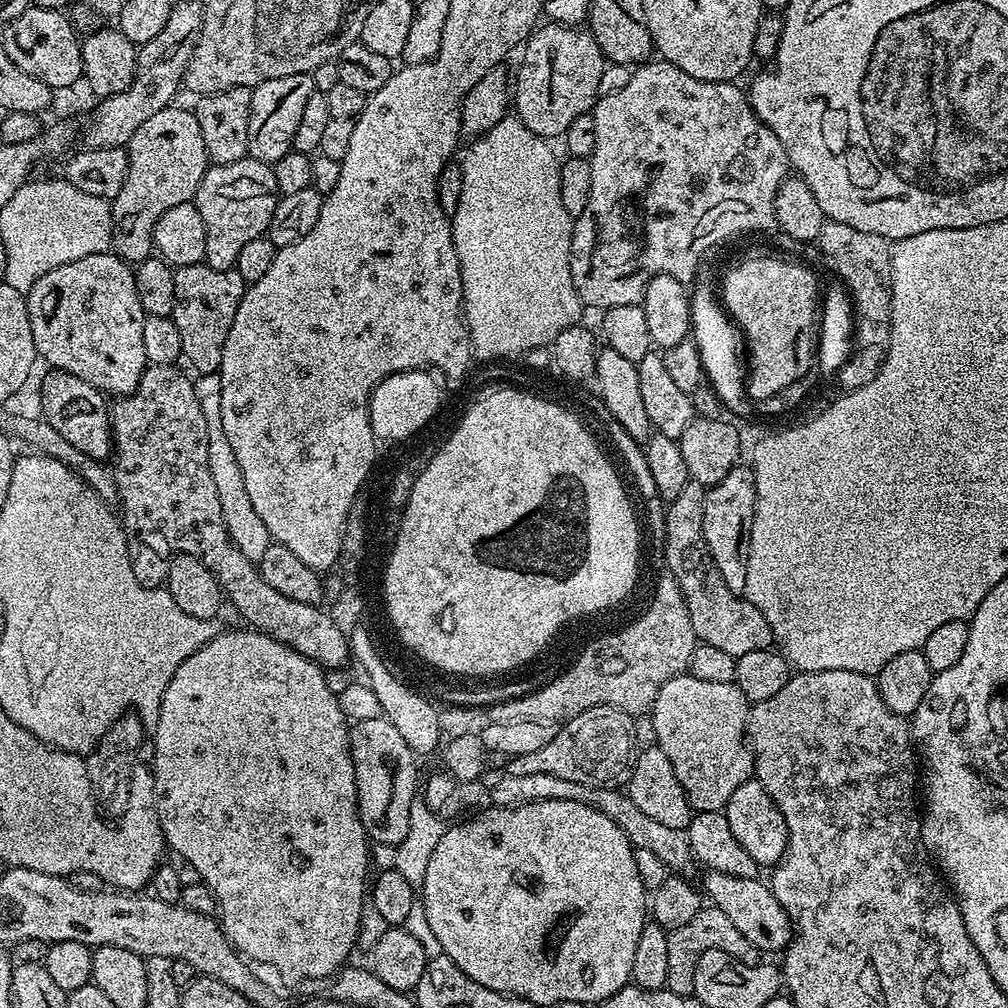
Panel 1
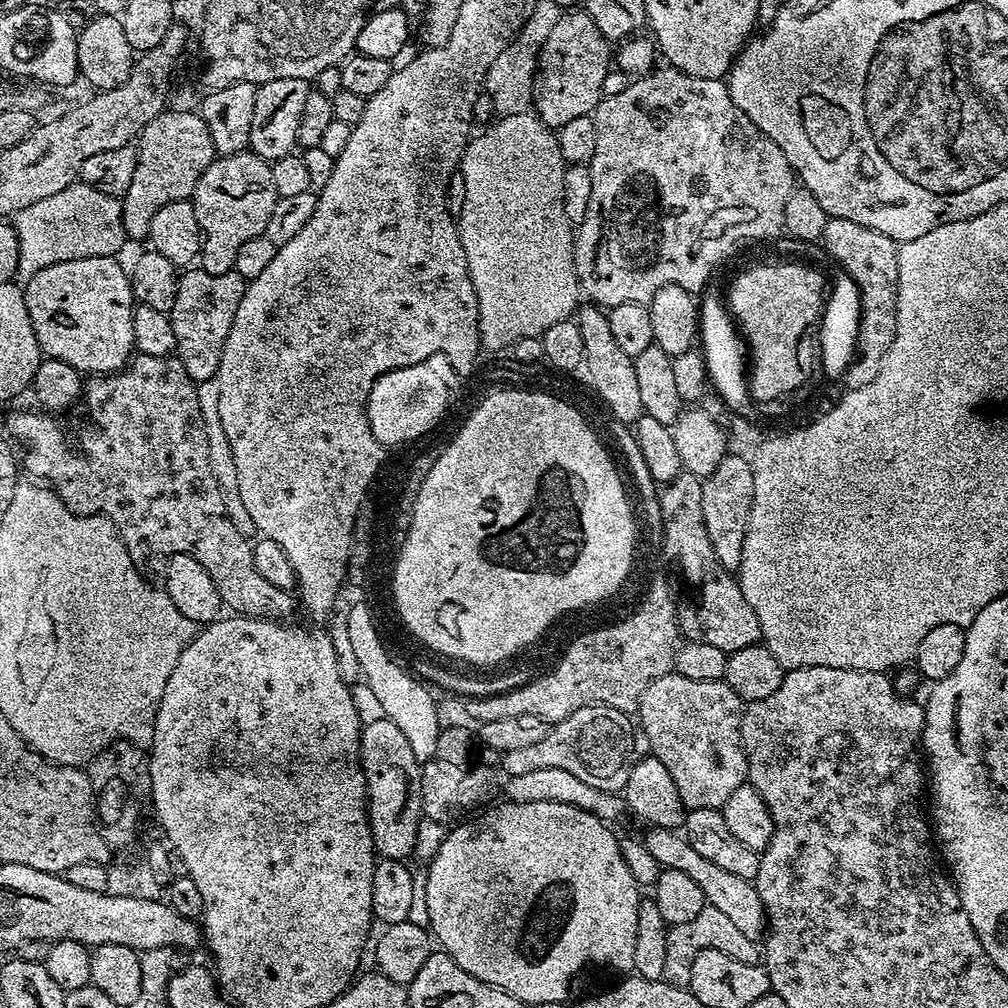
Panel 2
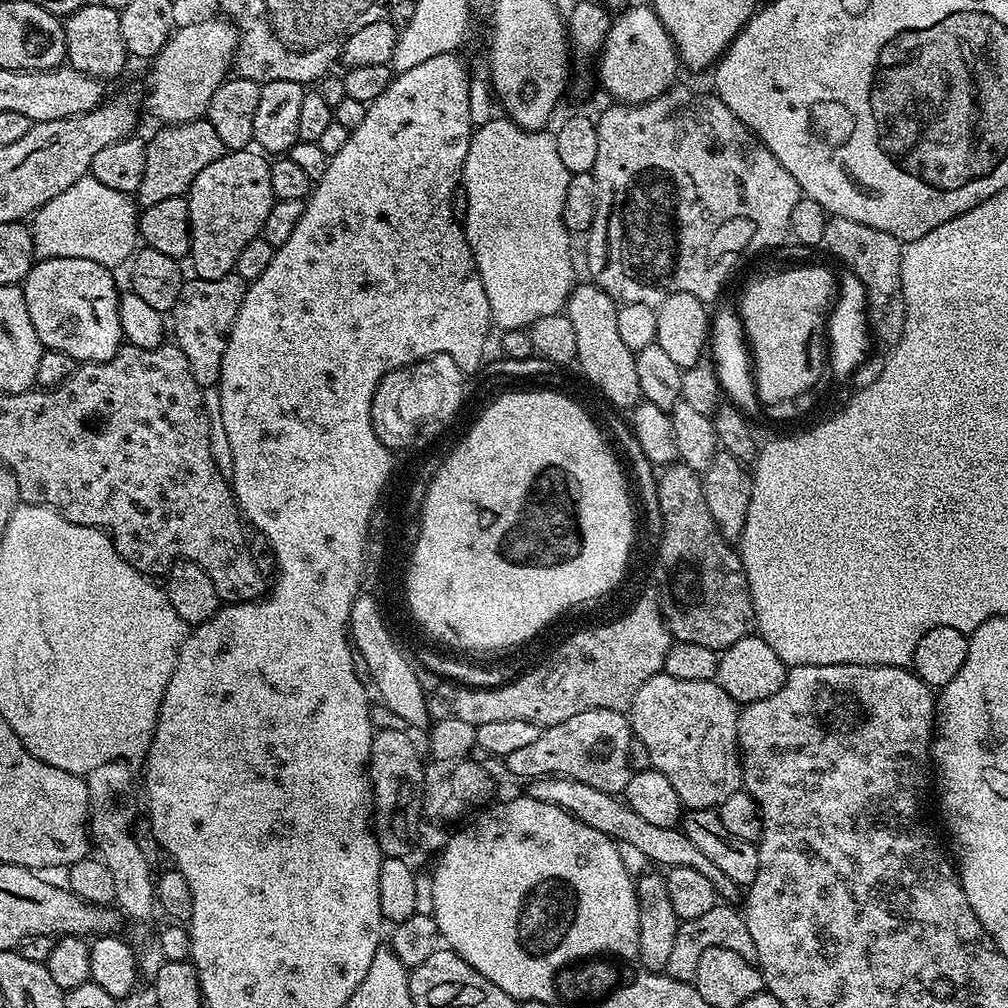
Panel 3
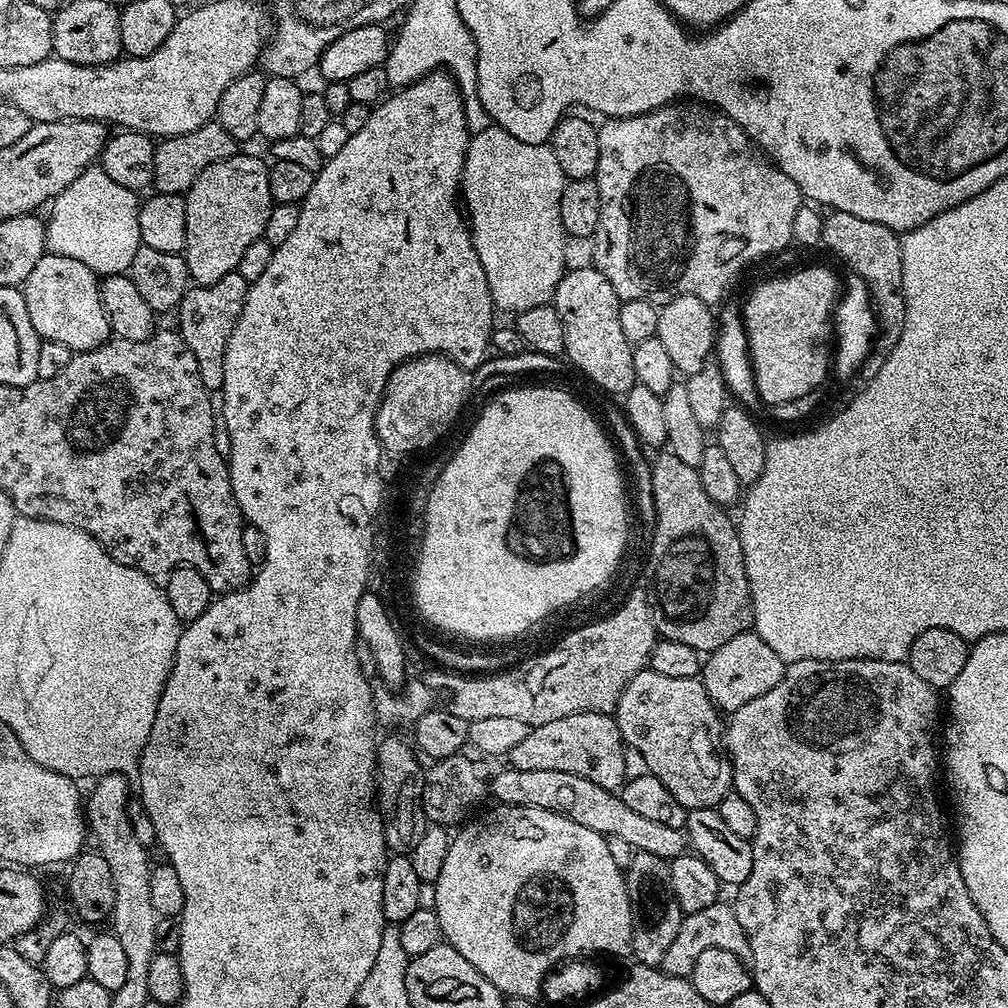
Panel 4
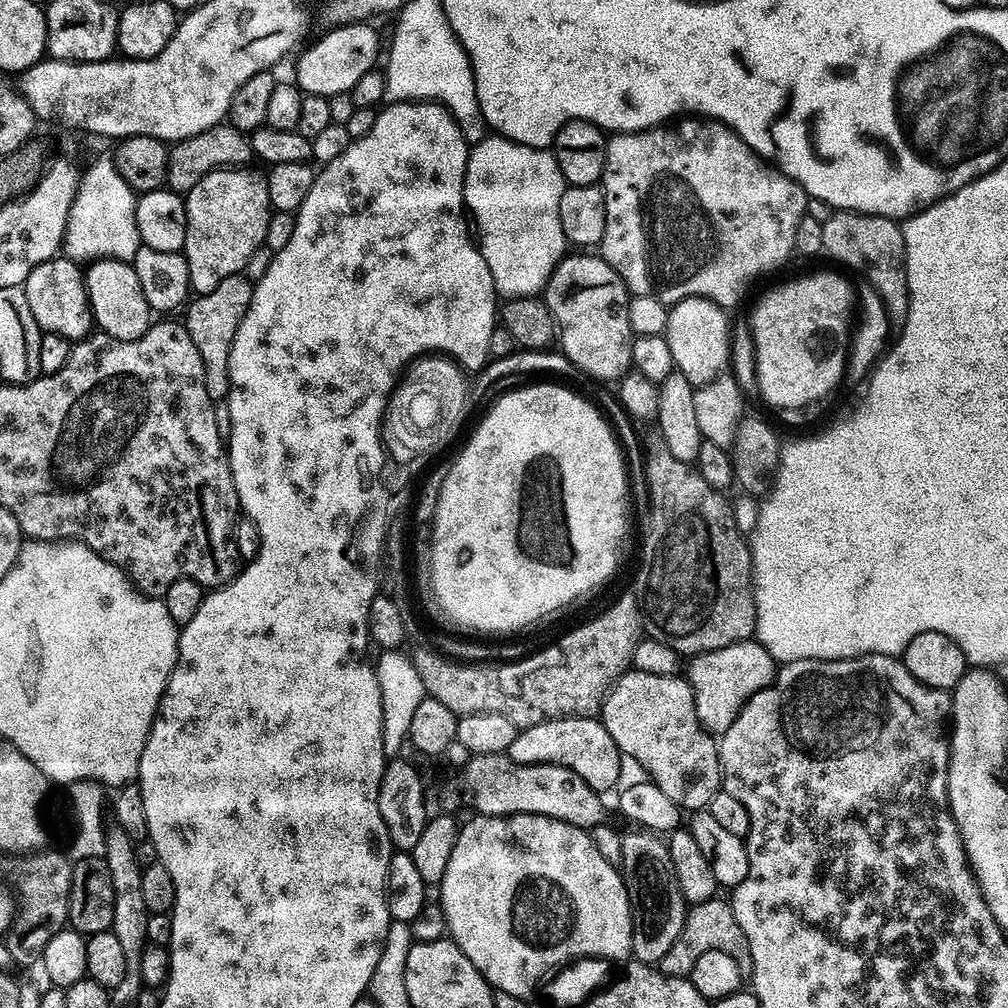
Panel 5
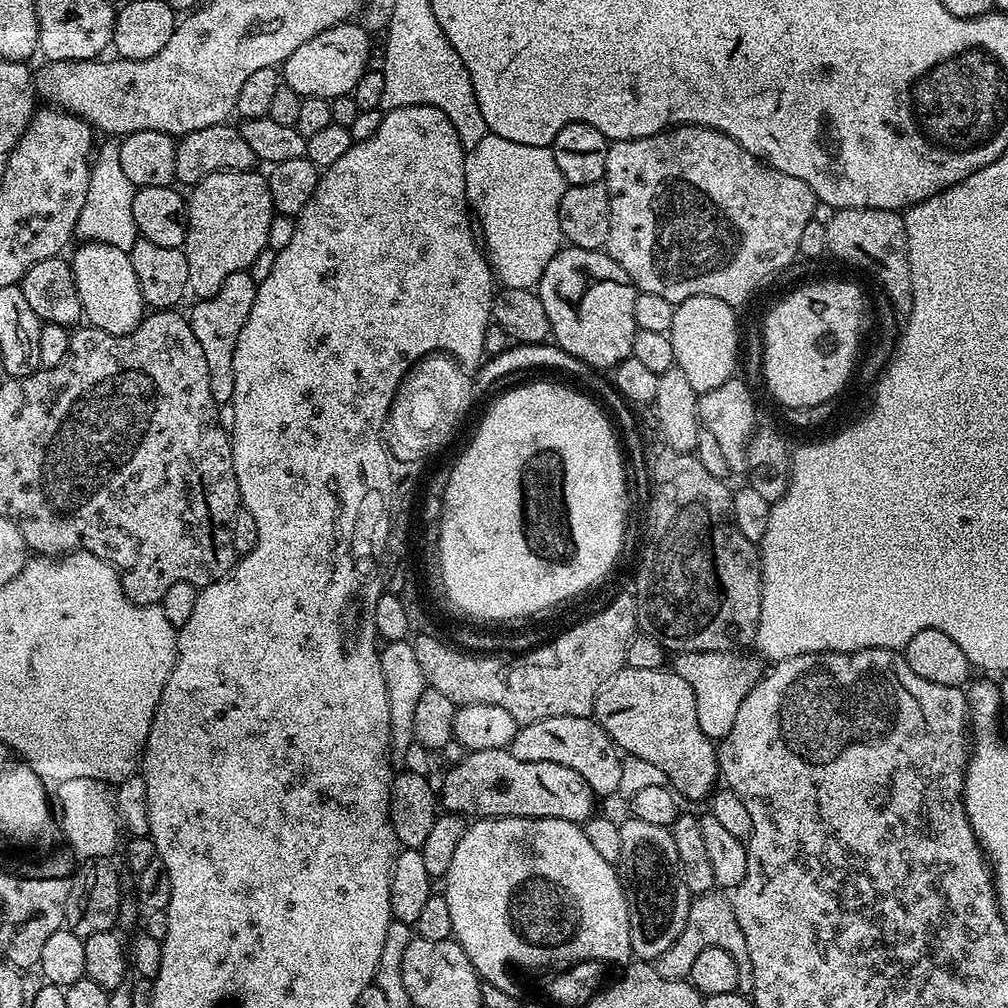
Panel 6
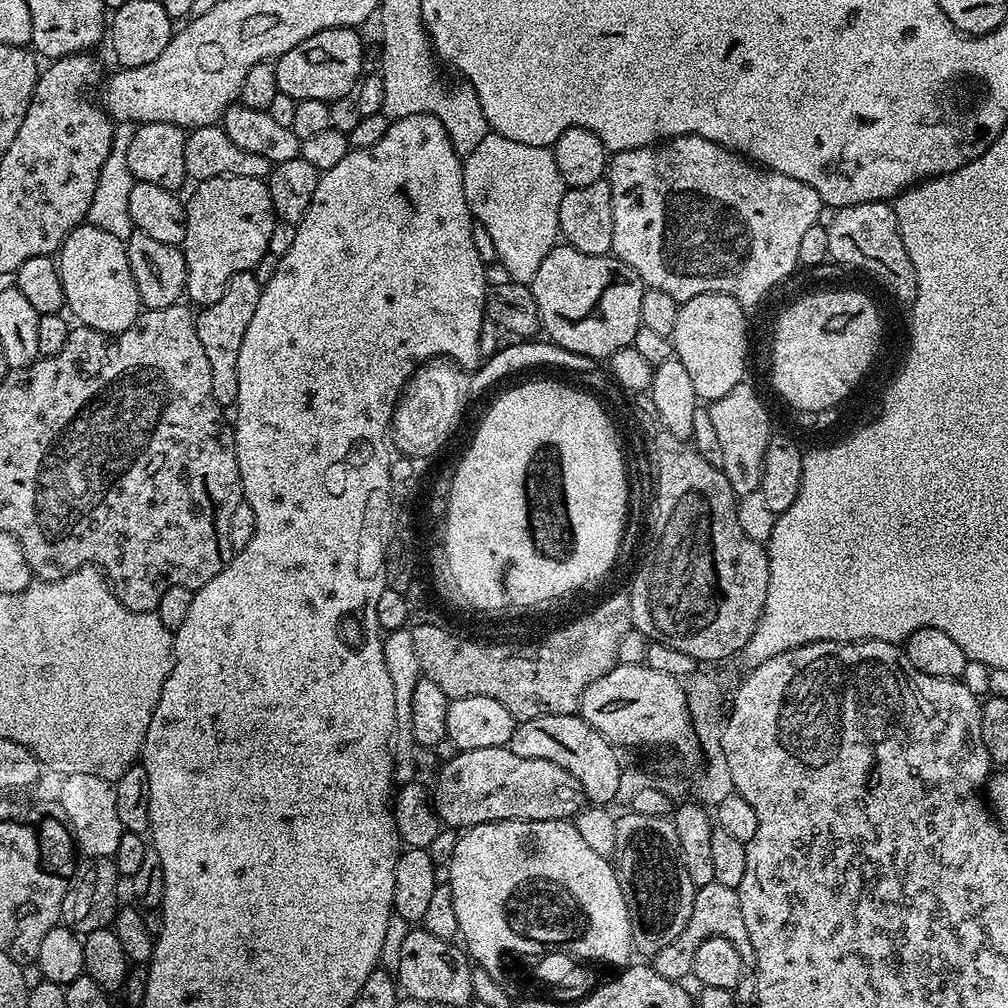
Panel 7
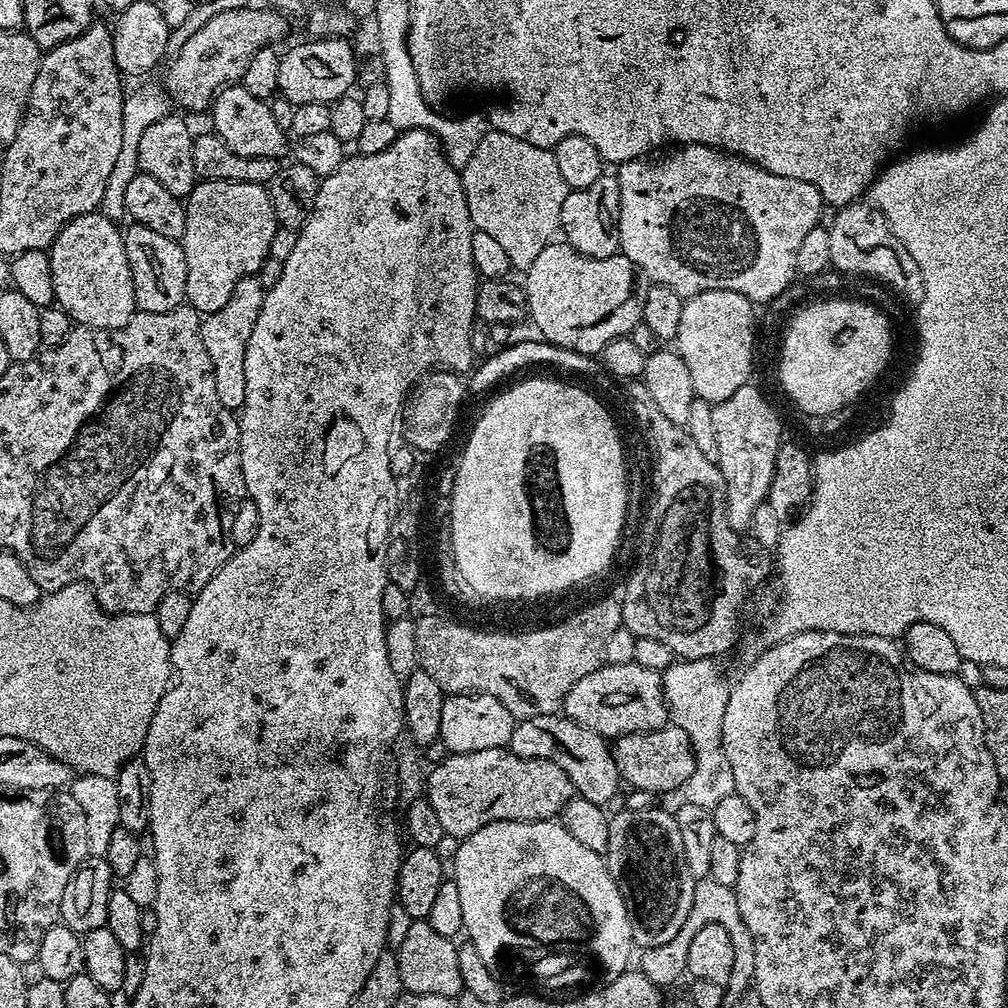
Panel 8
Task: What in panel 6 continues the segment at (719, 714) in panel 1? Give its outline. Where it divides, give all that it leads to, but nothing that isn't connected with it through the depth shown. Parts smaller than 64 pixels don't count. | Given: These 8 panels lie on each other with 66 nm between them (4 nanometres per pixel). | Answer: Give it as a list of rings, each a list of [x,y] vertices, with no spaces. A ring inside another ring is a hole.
[[[625,666],[605,684],[597,696],[594,719],[606,730],[621,753],[637,756],[658,766],[677,797],[704,801],[711,797],[718,784],[718,748],[706,734],[702,734],[702,726],[698,726],[696,695],[686,678],[682,678],[674,670],[642,670]]]

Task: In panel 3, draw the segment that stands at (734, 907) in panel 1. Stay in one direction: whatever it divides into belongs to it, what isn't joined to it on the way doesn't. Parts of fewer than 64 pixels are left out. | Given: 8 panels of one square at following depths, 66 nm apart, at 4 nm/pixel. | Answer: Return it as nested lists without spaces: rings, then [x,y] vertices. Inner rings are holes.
[[[564,776],[537,778],[527,785],[526,792],[538,802],[546,802],[566,810],[574,818],[586,822],[586,826],[594,826],[594,830],[611,836],[615,841],[631,842],[634,847],[642,850],[642,854],[646,854],[646,858],[653,865],[664,864],[665,869],[690,866],[690,870],[698,870],[698,874],[710,878],[721,901],[735,901],[738,885],[726,878],[726,874],[722,874],[722,870],[718,870],[718,866],[714,866],[714,862],[710,862],[706,854],[700,853],[698,846],[694,846],[694,842],[690,842],[690,838],[686,838],[686,834],[679,827],[653,826],[646,822],[646,818],[634,814],[634,810],[630,810],[630,806],[625,804],[619,795],[594,790],[594,786],[586,786],[586,782],[567,780]]]

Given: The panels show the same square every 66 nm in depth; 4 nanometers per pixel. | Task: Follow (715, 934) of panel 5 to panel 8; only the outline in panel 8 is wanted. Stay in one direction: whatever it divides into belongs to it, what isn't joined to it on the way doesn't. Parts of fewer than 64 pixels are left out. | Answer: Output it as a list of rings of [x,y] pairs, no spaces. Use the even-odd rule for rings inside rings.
[[[711,878],[697,880],[694,886],[694,902],[690,902],[690,914],[686,914],[686,922],[678,929],[678,934],[670,938],[670,942],[662,942],[662,946],[643,949],[638,956],[638,968],[650,982],[657,986],[672,984],[686,972],[686,954],[690,950],[690,942],[698,935],[702,926],[717,924],[730,934],[734,942],[734,970],[732,977],[726,985],[732,1000],[742,998],[754,984],[754,938],[750,938],[750,930],[742,918],[742,910],[738,910],[738,898],[736,889],[730,886],[722,886],[722,882],[714,882]]]

